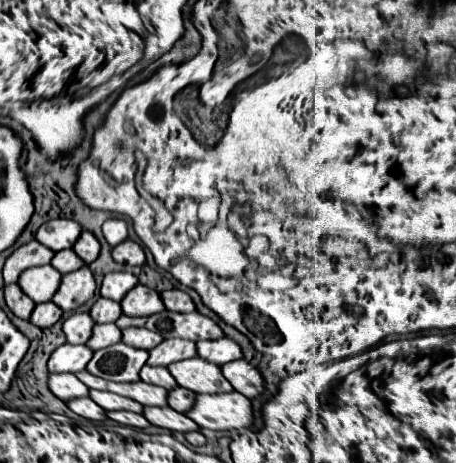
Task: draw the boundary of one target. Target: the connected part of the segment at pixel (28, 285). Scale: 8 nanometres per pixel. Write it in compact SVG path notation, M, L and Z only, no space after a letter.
M42 265L42 267L26 269L20 275L18 285L30 299L34 299L36 303L44 303L50 301L58 291L60 279L62 279L60 271L56 271L52 265Z

